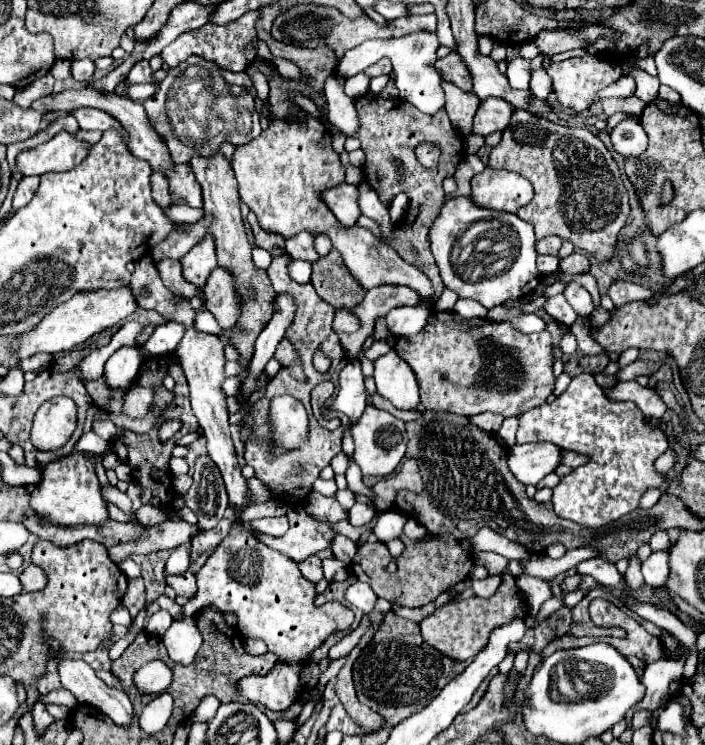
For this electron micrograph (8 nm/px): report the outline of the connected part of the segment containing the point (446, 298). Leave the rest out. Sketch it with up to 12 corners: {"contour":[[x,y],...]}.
{"contour":[[444,288],[434,306],[436,312],[450,312],[458,300],[457,294]]}

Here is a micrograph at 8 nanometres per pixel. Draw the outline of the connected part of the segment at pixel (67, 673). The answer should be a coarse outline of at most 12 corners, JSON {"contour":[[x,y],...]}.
{"contour":[[61,658],[59,676],[79,704],[129,728],[123,690],[107,686],[83,660]]}

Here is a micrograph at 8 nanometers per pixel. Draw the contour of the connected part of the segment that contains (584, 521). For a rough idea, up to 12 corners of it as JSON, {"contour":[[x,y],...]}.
{"contour":[[593,374],[519,416],[517,444],[589,456],[553,488],[599,528],[665,488],[659,420]]}

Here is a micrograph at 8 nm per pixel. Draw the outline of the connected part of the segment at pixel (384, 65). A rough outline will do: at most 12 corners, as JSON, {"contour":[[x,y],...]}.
{"contour":[[381,58],[373,66],[365,68],[369,78],[389,74],[389,58]]}

